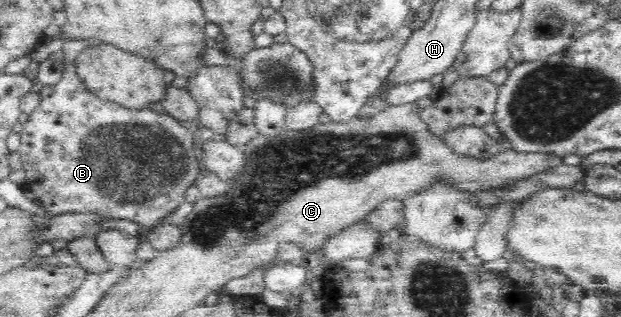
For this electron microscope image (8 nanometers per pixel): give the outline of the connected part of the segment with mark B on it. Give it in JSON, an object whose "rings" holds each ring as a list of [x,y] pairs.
{"rings":[[[76,59],[64,64],[63,76],[61,82],[55,86],[43,87],[39,92],[41,102],[35,111],[30,115],[29,120],[24,124],[24,130],[21,135],[21,145],[18,148],[18,154],[21,156],[23,169],[27,173],[25,185],[34,190],[43,203],[44,208],[56,215],[67,213],[81,214],[96,212],[114,218],[126,218],[133,220],[145,228],[156,227],[164,224],[163,220],[167,218],[177,207],[185,202],[185,192],[196,185],[197,179],[201,176],[199,170],[199,159],[194,151],[194,134],[188,128],[182,126],[180,121],[172,118],[170,115],[153,110],[130,110],[114,104],[114,102],[101,99],[93,94],[84,83],[84,80],[77,72]]]}

